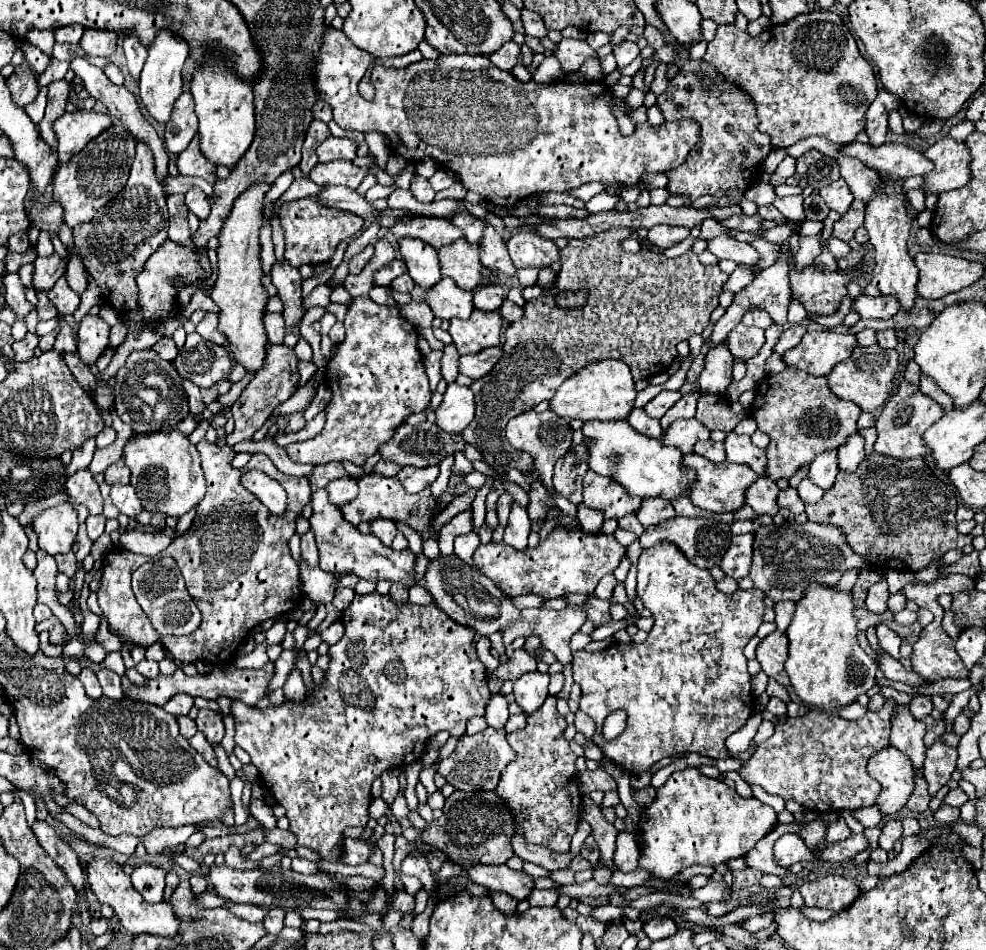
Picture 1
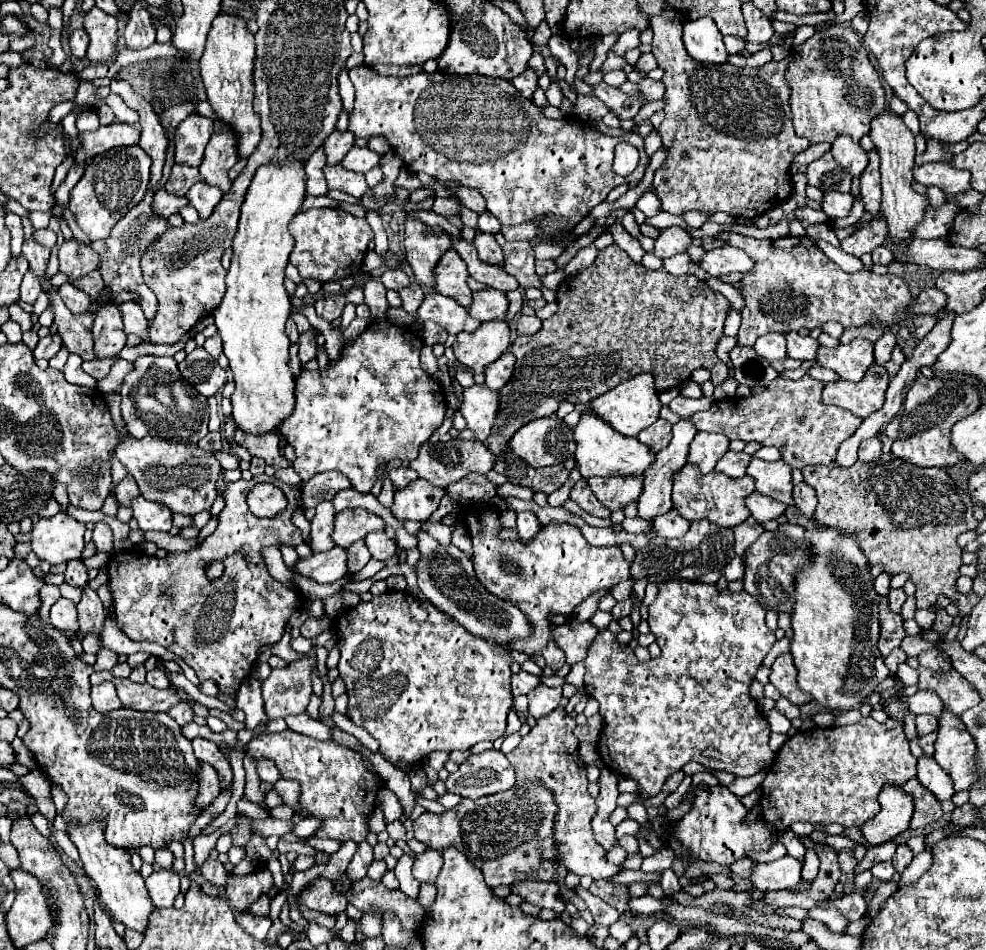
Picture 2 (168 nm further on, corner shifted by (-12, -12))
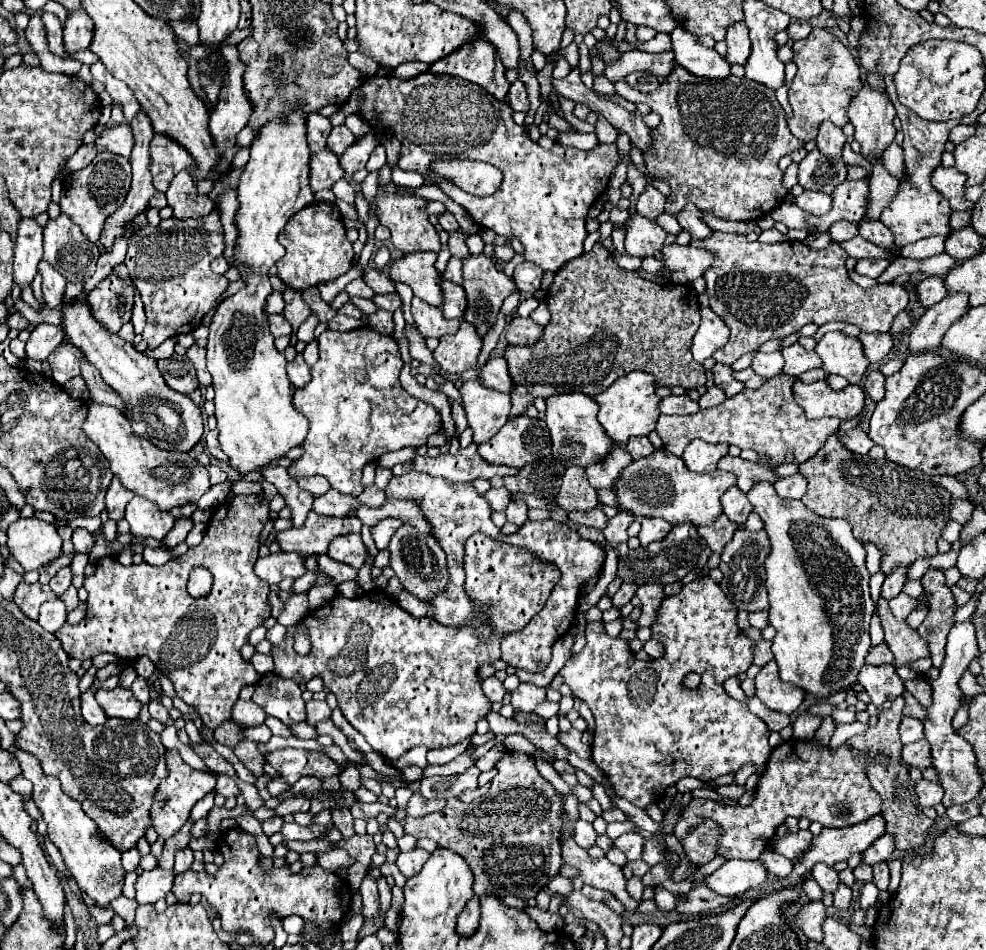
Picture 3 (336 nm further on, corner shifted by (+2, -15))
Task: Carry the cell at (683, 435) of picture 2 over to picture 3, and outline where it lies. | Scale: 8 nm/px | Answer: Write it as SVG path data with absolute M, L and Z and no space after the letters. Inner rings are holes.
M617 512L617 516L615 518L611 518L609 520L609 524L607 524L607 528L603 530L603 534L605 534L605 540L611 544L611 548L617 548L617 544L621 544L621 542L627 542L627 526L631 524L635 520L635 516L633 514L629 514L629 512Z

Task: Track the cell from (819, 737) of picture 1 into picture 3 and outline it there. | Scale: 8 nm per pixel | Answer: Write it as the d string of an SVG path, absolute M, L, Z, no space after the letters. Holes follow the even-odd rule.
M789 740L771 752L757 788L757 798L751 806L721 806L713 800L693 798L683 808L683 814L675 826L675 838L681 844L691 828L709 818L723 830L721 844L717 844L717 856L723 856L725 860L757 860L775 836L777 826L783 824L787 816L805 816L811 822L821 822L827 828L845 828L865 822L879 812L881 798L871 788L871 782L865 776L865 766L855 760L855 754L849 746L843 744L835 754L831 754L829 748L819 748L813 742Z

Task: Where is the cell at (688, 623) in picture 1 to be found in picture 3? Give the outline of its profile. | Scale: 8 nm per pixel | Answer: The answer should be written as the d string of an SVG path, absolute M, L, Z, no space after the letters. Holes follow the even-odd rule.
M707 576L707 578L701 578L701 580L693 580L691 584L685 584L685 586L681 588L679 594L667 596L667 598L663 600L661 608L659 608L657 622L651 626L651 630L653 630L653 640L659 640L659 642L665 646L665 652L667 652L667 654L665 654L661 660L649 660L649 662L637 660L635 654L631 652L627 640L623 640L623 638L609 638L609 636L605 634L603 620L597 620L597 622L589 622L589 624L587 624L587 630L585 630L585 632L587 632L587 644L585 644L585 648L583 648L579 654L573 654L573 656L567 660L567 664L563 666L563 676L567 678L565 684L569 684L573 696L577 696L577 698L581 698L583 702L587 702L589 708L591 708L591 712L593 712L593 718L595 718L595 740L593 740L593 756L591 756L591 758L593 758L593 762L609 776L609 780L611 780L613 790L615 790L617 796L621 796L621 798L629 800L631 804L635 804L635 806L639 806L639 808L645 810L649 804L657 802L657 800L665 794L665 790L667 790L669 786L673 786L675 782L679 782L679 780L685 778L685 776L715 780L715 778L719 778L719 776L723 776L723 774L737 772L737 770L739 770L741 766L745 766L745 764L755 764L755 766L759 766L759 768L763 768L763 766L767 764L769 754L771 754L771 746L769 746L769 728L767 728L767 724L765 724L761 718L757 718L755 714L751 714L749 708L747 708L745 704L733 700L733 698L727 696L727 692L723 690L723 680L725 680L725 678L737 676L737 674L745 672L745 670L751 666L751 662L753 662L753 646L755 646L755 642L753 642L751 638L743 636L743 632L737 628L735 614L737 614L735 604L731 604L729 598L725 598L725 594L721 592L719 584L717 584L715 580L711 580L709 576ZM689 672L701 674L701 684L699 684L697 690L683 690L683 686L681 686L683 676L689 674Z

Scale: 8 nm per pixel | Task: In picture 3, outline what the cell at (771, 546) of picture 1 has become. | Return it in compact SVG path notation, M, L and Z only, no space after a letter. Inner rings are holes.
M739 528L731 542L725 544L721 552L719 570L723 572L723 580L719 582L725 596L739 608L747 612L755 610L767 610L767 592L765 592L765 558L769 554L769 538L765 530L749 532L745 528Z

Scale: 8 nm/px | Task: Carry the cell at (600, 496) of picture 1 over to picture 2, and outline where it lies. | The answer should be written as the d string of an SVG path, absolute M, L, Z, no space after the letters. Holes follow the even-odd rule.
M591 477L589 487L597 501L611 509L625 509L629 503L637 503L639 493L643 493L643 477Z

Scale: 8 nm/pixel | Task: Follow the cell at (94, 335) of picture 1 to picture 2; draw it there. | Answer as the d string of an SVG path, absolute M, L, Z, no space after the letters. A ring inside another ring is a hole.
M109 303L95 313L93 339L95 339L95 355L99 359L115 357L125 347L127 335L123 331L121 313L115 303Z

